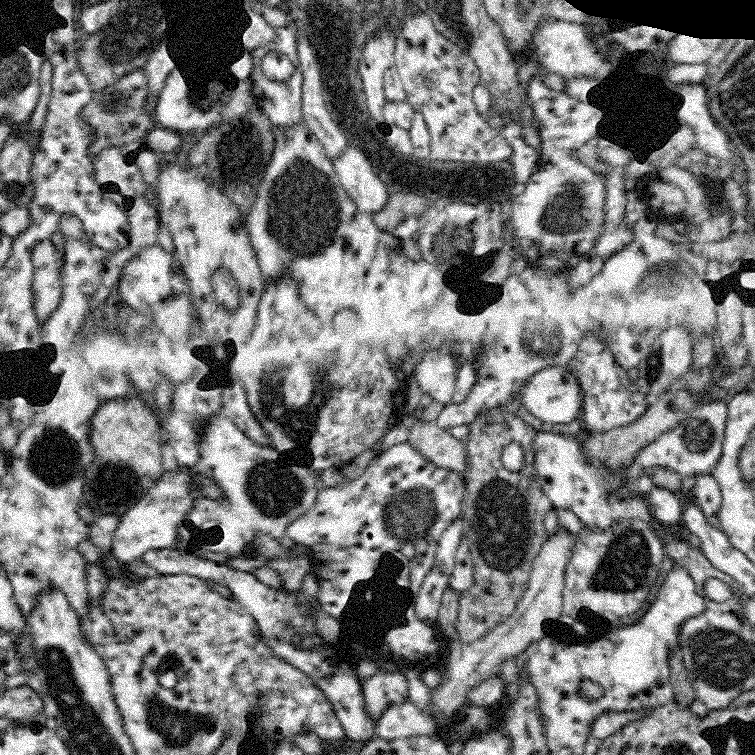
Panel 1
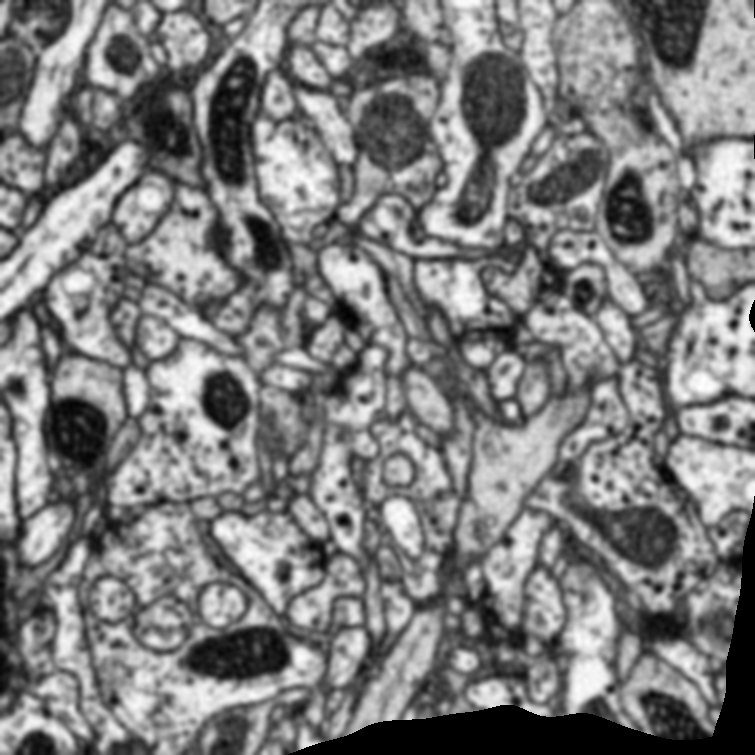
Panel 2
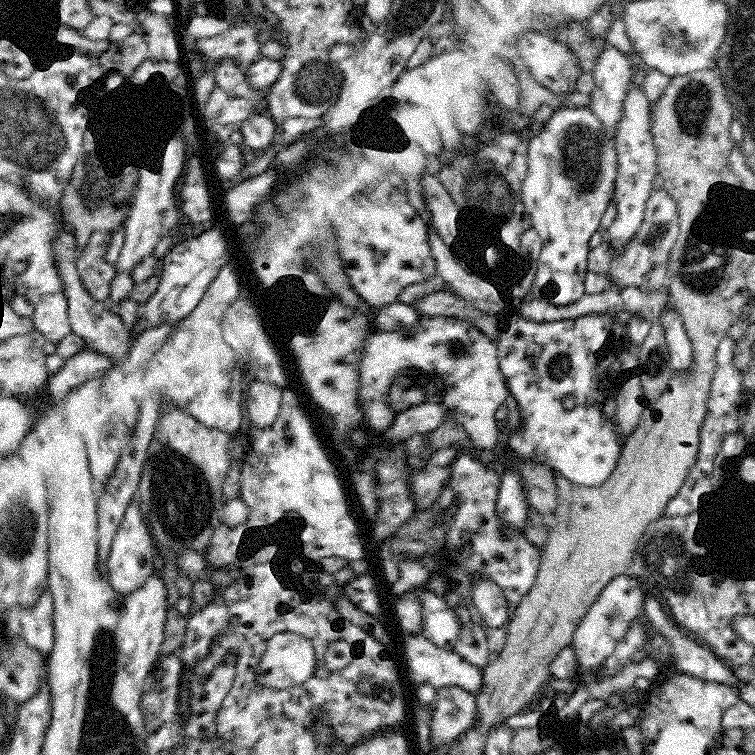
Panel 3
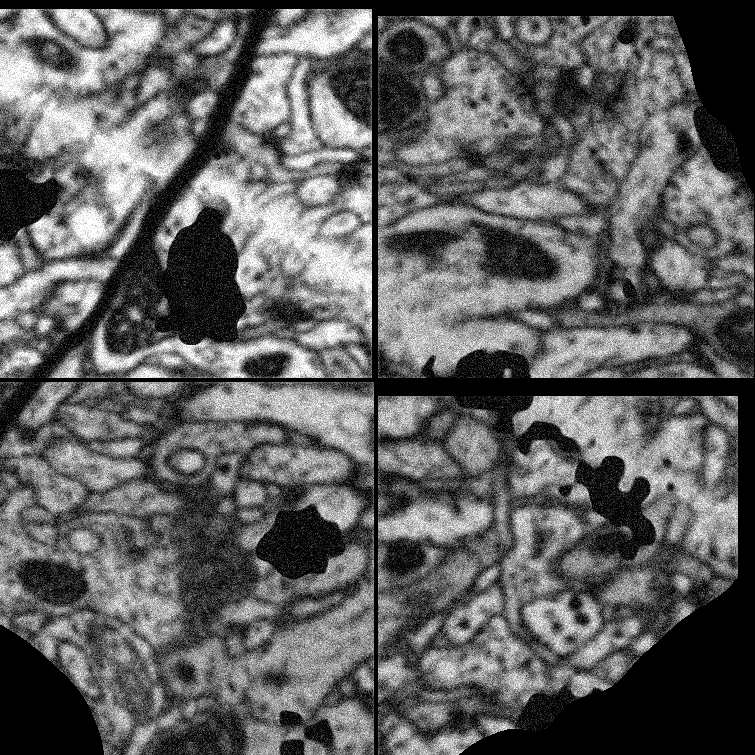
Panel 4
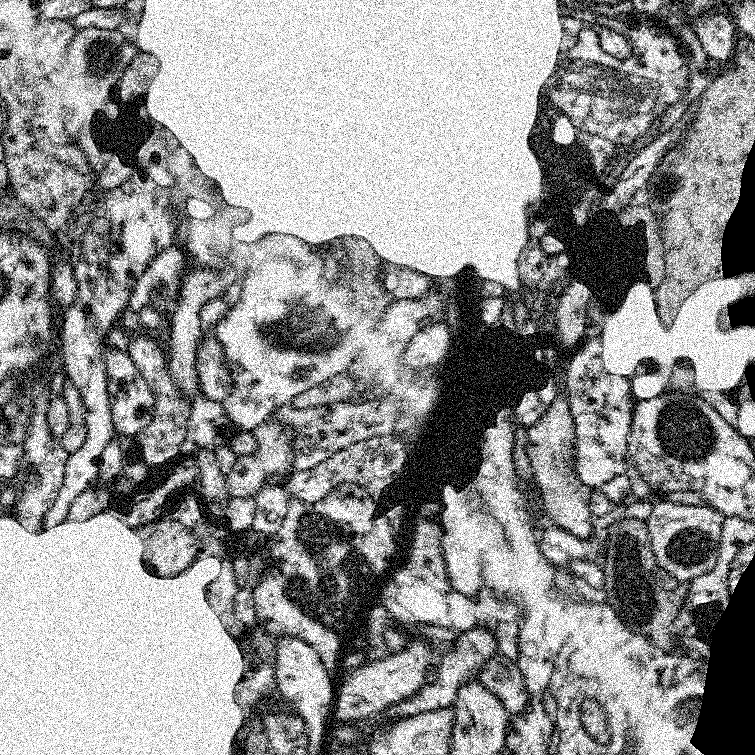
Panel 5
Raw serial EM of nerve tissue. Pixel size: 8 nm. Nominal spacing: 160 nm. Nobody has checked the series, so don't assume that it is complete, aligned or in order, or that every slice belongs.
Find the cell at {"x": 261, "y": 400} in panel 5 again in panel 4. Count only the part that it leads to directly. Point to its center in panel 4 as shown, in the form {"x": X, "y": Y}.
{"x": 142, "y": 285}

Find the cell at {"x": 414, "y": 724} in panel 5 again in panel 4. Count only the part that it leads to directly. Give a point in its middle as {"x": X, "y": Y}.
{"x": 681, "y": 271}

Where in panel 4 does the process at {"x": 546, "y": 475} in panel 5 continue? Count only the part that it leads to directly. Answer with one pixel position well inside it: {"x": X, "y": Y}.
{"x": 395, "y": 566}

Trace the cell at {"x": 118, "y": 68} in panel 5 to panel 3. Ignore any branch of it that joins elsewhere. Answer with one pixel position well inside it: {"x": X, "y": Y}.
{"x": 166, "y": 45}

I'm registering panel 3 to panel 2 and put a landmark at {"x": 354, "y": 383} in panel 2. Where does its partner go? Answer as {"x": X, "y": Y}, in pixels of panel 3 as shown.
{"x": 429, "y": 449}

